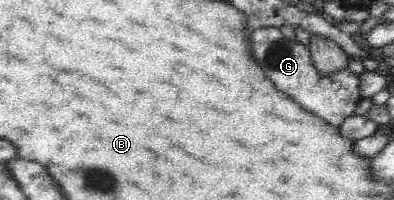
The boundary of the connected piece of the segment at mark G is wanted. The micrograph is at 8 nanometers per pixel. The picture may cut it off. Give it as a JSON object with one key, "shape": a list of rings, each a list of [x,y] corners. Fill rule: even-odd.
{"shape":[[[274,27],[256,29],[249,33],[250,56],[257,62],[265,76],[273,82],[281,93],[285,93],[291,101],[297,101],[307,113],[322,119],[327,125],[340,125],[361,101],[358,90],[358,77],[349,71],[323,75],[318,73],[309,61],[308,47],[301,43],[287,41],[283,33]]]}

